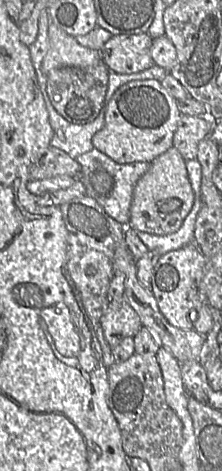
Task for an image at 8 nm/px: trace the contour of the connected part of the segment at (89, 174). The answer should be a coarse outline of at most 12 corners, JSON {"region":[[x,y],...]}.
{"region":[[95,148],[75,159],[86,195],[128,225],[151,162],[119,164]]}

